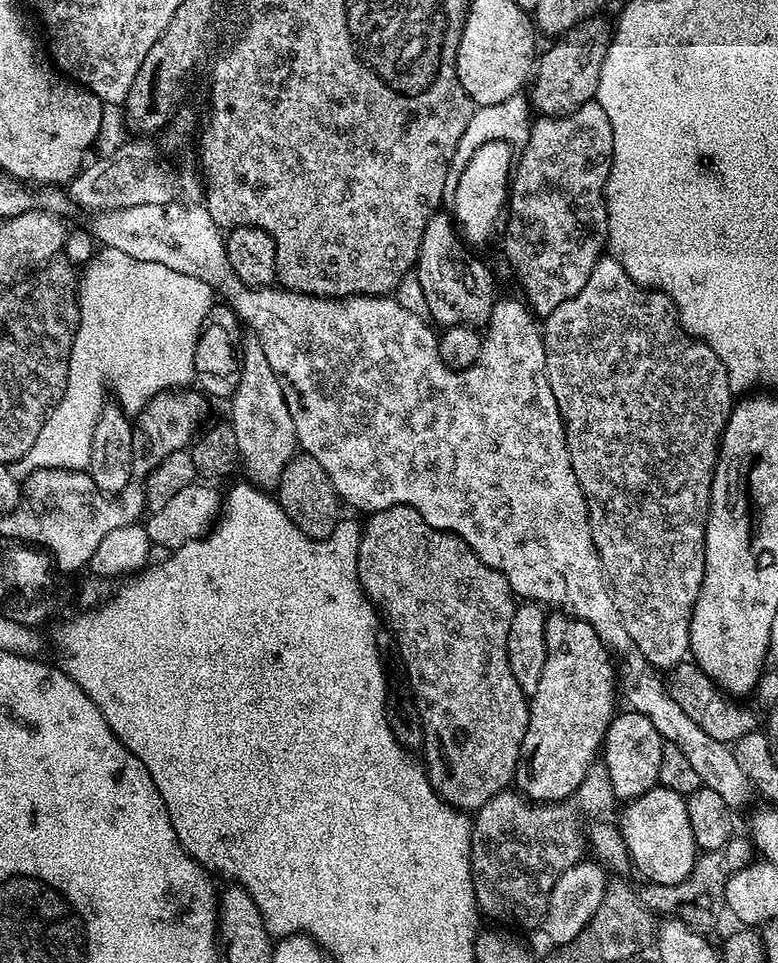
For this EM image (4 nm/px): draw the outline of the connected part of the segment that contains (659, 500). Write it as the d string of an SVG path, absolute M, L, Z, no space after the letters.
M601 258L594 266L586 286L582 286L582 290L578 290L574 298L562 302L562 306L558 306L554 314L543 317L542 335L550 390L554 390L558 410L564 419L566 446L570 450L574 474L586 498L594 546L600 555L600 564L604 568L604 577L608 579L614 606L618 606L618 614L622 614L622 626L626 626L630 638L634 638L634 646L642 650L642 658L646 658L646 662L650 662L658 670L671 670L676 665L685 663L689 655L690 618L704 577L704 539L710 490L716 469L716 456L720 453L720 436L724 433L734 403L728 371L722 358L718 358L718 354L714 354L708 344L703 344L681 326L674 302L665 292L643 288L630 278L630 274L626 274L626 270L622 270L618 261L611 258Z

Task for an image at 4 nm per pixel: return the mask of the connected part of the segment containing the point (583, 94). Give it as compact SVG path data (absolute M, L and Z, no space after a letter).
M597 14L583 20L539 55L530 86L530 102L539 115L566 117L595 99L602 64L612 39L611 21L604 18Z

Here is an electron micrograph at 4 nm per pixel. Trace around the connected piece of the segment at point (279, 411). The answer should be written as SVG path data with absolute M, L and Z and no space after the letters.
M247 333L241 341L241 368L238 386L230 397L230 425L236 434L239 459L246 466L247 479L265 490L279 487L282 472L297 455L299 444L294 420L290 417L284 388L263 353L257 336Z

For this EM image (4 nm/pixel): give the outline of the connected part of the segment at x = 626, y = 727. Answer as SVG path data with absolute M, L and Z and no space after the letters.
M624 710L613 717L602 745L602 761L609 770L610 782L619 801L635 800L657 785L663 740L650 718L631 710Z

